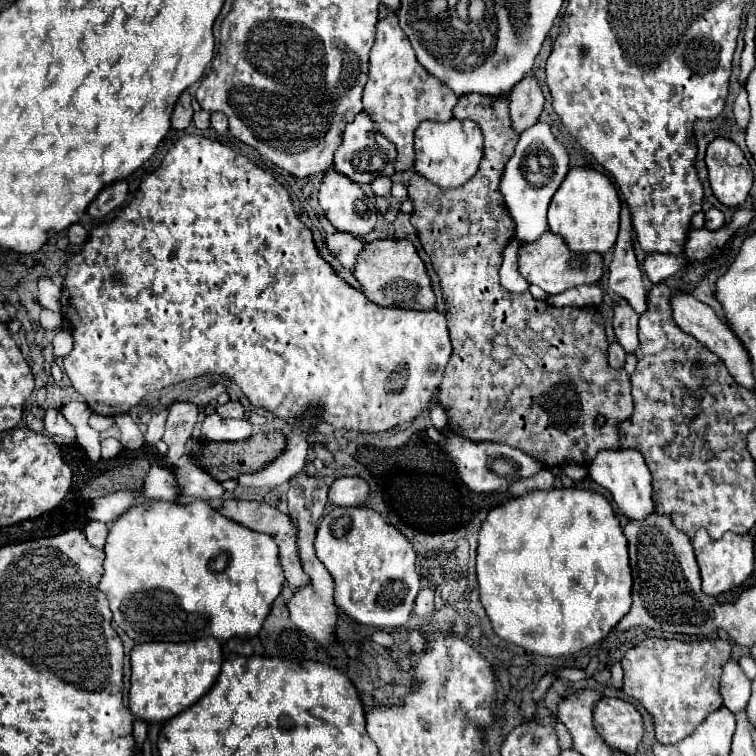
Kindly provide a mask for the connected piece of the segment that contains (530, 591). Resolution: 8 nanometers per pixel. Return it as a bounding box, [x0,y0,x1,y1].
[477,488,633,656]

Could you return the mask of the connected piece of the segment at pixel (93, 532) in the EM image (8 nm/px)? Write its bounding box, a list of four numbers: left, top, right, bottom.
[85,522,107,548]

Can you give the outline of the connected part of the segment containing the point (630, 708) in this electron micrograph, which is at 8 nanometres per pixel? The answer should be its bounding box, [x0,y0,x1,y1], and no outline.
[593,696,643,754]

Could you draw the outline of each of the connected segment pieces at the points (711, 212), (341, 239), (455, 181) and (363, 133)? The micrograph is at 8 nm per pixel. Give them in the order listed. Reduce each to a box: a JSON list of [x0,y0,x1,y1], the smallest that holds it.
[[705,208,723,230],[327,232,363,268],[415,120,483,188],[333,112,397,184]]

